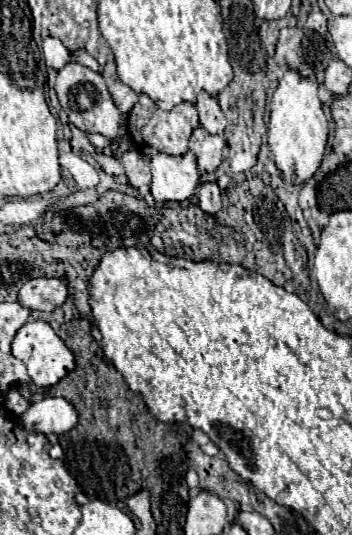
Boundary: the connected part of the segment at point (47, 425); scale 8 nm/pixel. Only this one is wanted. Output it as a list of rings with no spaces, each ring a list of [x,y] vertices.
[[[46,397],[36,401],[18,417],[28,431],[38,433],[66,433],[78,423],[78,413],[64,397]]]

